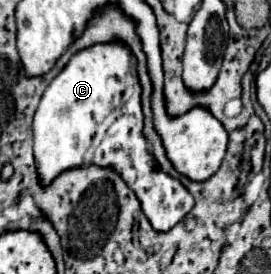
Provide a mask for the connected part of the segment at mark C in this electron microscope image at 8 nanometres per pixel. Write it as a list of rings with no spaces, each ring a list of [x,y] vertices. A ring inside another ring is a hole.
[[[120,42],[94,44],[72,56],[66,68],[46,88],[34,114],[32,130],[34,162],[42,186],[48,186],[64,170],[94,164],[112,168],[124,178],[156,232],[172,230],[194,208],[192,194],[176,178],[160,172],[142,136],[136,60]]]

